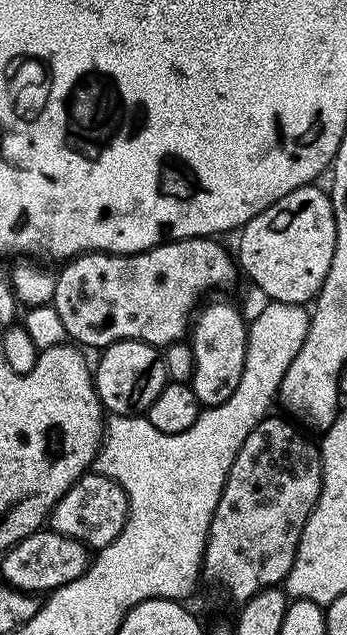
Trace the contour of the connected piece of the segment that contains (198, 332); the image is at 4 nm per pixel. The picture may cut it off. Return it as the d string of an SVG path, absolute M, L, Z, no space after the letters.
M213 300L201 313L199 312L192 321L191 335L187 340L195 354L191 383L197 401L205 408L214 408L227 402L227 398L235 394L235 386L239 386L239 378L243 378L249 330L247 320L241 317L240 310L225 300Z

